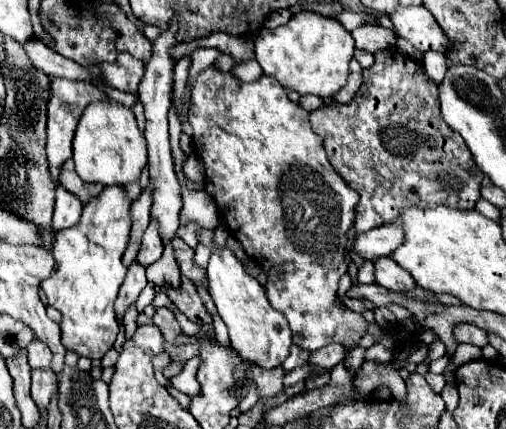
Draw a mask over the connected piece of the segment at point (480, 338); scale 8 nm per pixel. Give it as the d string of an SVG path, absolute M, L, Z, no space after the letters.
M459 323L453 327L453 337L457 343L471 343L477 347L485 347L487 345L487 333L475 325L469 323Z

